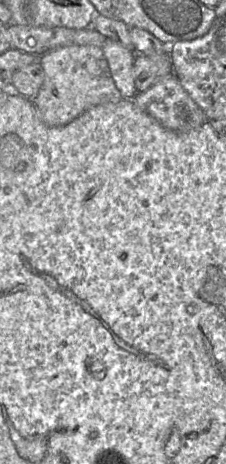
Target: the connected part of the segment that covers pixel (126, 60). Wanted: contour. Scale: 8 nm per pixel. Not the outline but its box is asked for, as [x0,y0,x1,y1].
[102,39,138,99]

